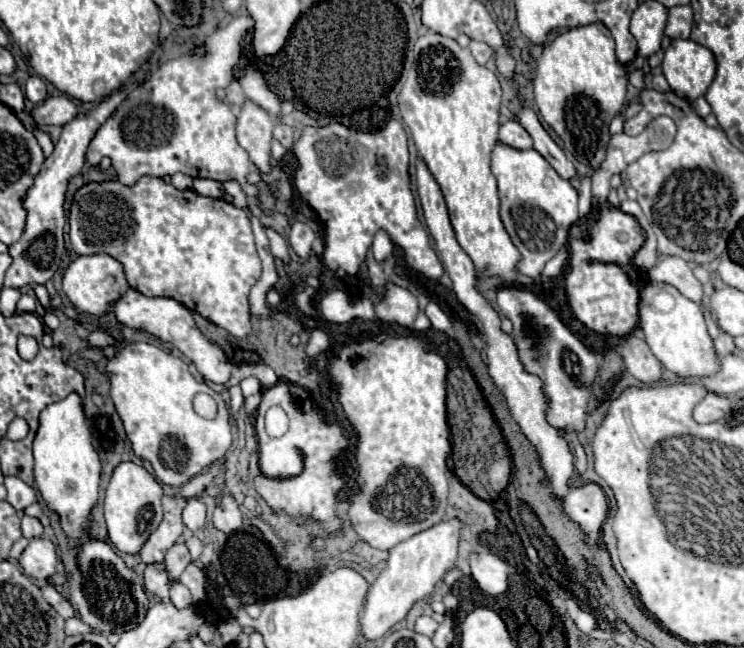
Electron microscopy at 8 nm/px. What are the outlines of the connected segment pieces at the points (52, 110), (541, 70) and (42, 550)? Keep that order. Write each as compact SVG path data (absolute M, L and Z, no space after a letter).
M57 95L37 105L31 115L39 125L65 125L77 117L77 105L67 95Z
M589 23L559 33L543 45L537 57L533 91L539 113L563 139L565 151L597 169L611 139L609 123L621 113L627 93L627 73L615 57L615 41L609 29L603 23Z
M45 537L31 539L27 549L19 557L19 565L27 577L33 577L37 581L49 579L55 573L57 565L55 545Z

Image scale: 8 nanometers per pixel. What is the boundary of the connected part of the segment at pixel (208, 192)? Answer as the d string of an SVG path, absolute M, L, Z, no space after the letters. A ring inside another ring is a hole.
M195 179L193 181L193 189L199 195L205 197L223 197L223 183L221 181L213 181L213 179Z

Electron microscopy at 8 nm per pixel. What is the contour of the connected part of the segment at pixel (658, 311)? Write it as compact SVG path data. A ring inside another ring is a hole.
M647 283L641 289L639 301L639 327L653 355L673 373L681 377L703 377L717 373L717 359L713 341L707 333L701 305L689 301L673 285Z

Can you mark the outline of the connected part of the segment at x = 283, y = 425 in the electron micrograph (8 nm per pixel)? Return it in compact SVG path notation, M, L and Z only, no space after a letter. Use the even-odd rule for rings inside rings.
M279 407L270 408L265 416L265 429L271 437L281 437L287 431L287 415Z

